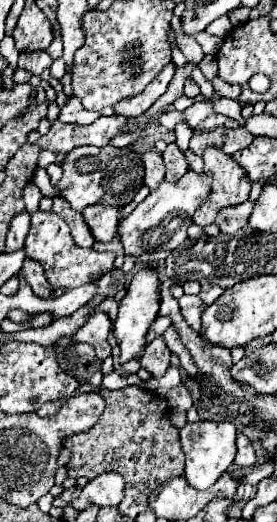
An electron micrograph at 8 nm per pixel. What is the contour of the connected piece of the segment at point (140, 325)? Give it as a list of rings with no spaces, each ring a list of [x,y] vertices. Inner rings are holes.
[[[142,269],[134,275],[124,299],[120,301],[120,309],[118,309],[118,317],[112,323],[112,335],[118,341],[120,347],[120,363],[126,363],[130,359],[138,359],[146,347],[146,333],[150,329],[150,325],[154,323],[156,315],[158,315],[158,275],[154,269]]]

